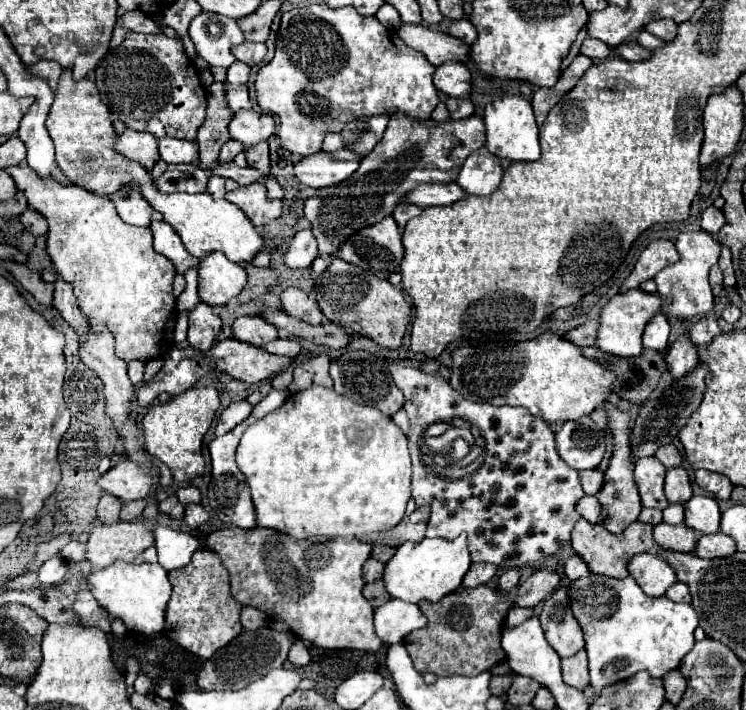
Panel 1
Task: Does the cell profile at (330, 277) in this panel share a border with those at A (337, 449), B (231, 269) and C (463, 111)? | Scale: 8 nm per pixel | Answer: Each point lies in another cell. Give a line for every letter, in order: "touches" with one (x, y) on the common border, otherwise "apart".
A: apart
B: apart
C: apart

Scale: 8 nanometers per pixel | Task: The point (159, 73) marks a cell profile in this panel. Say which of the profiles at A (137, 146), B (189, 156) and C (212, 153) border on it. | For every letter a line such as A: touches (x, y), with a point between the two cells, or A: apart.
A: touches (144, 131)
B: touches (177, 138)
C: touches (205, 114)

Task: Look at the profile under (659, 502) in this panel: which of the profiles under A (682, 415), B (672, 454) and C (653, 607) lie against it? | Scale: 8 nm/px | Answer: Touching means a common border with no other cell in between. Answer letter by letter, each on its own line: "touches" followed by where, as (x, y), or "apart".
A: touches (643, 457)
B: touches (660, 461)
C: apart

